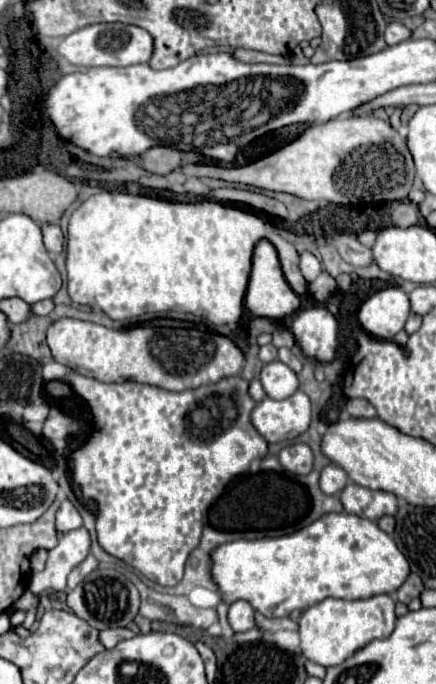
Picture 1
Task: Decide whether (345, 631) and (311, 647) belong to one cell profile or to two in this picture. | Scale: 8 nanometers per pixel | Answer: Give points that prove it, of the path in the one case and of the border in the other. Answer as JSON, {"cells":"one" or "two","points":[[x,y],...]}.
{"cells":"one","points":[[328,636]]}

